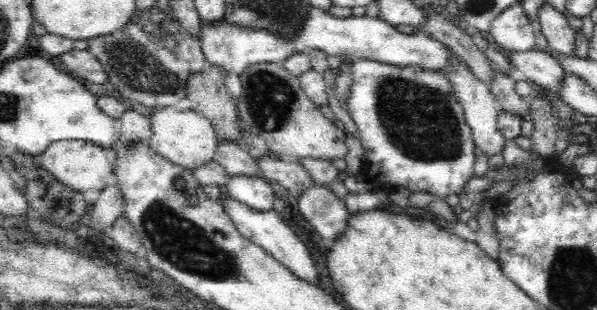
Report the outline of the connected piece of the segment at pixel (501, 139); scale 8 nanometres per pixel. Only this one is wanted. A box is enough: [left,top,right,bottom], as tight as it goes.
[449,58,507,158]

